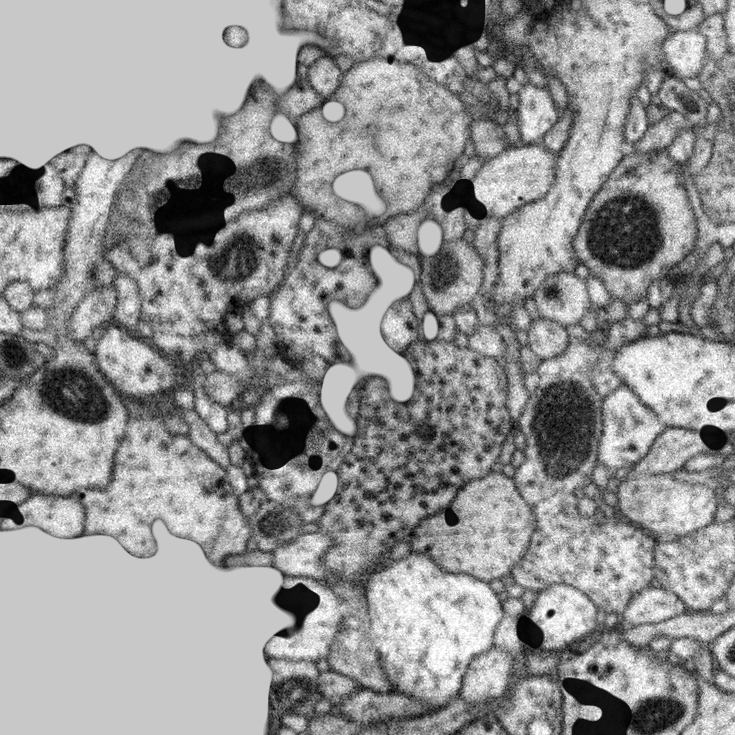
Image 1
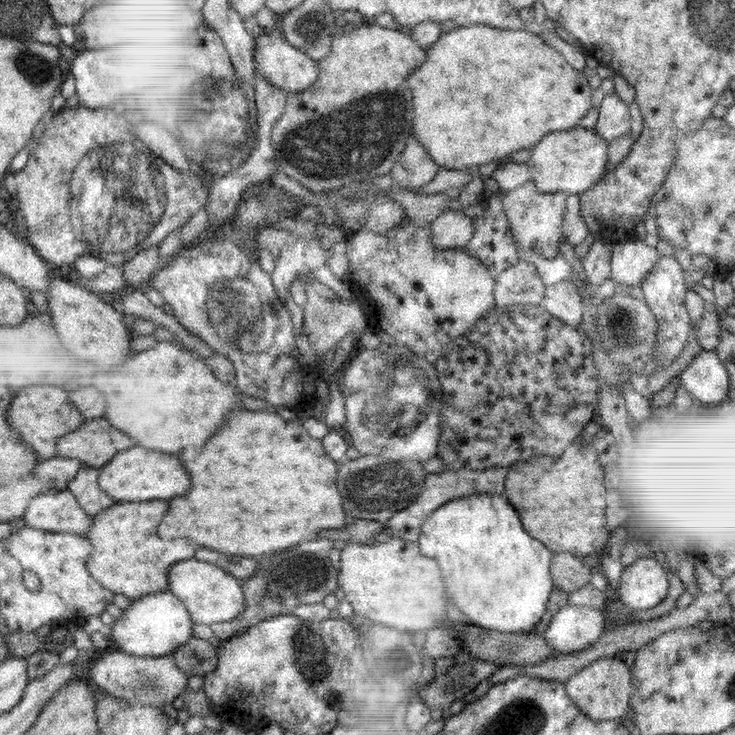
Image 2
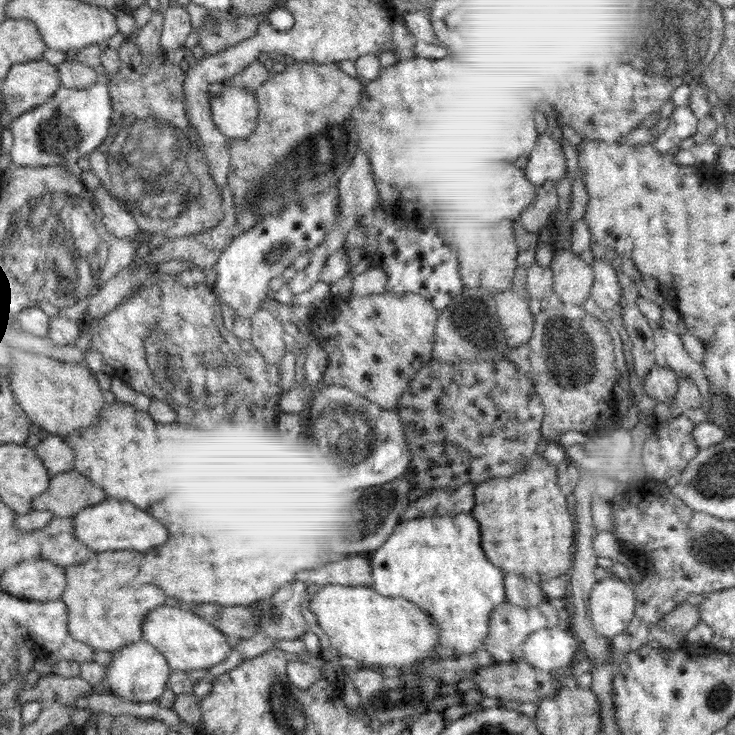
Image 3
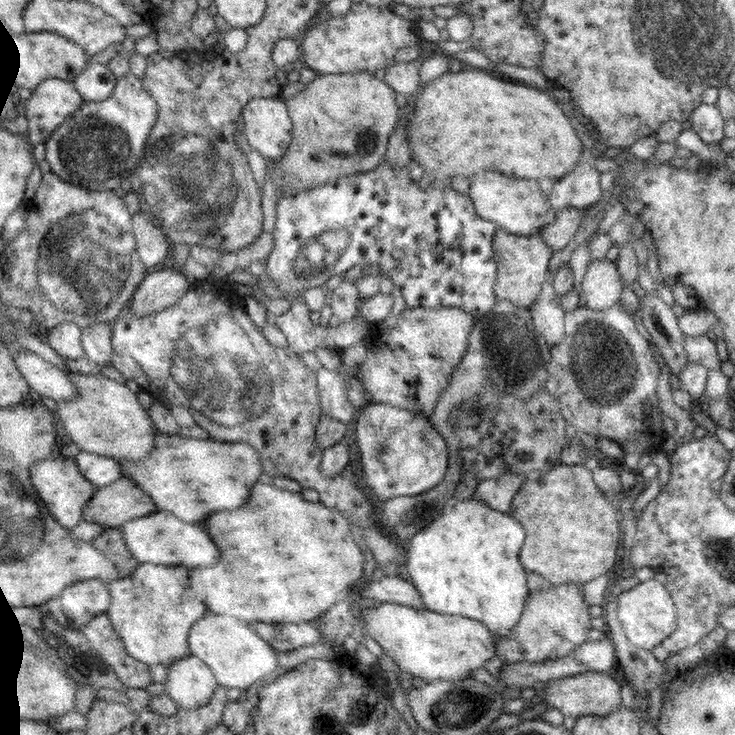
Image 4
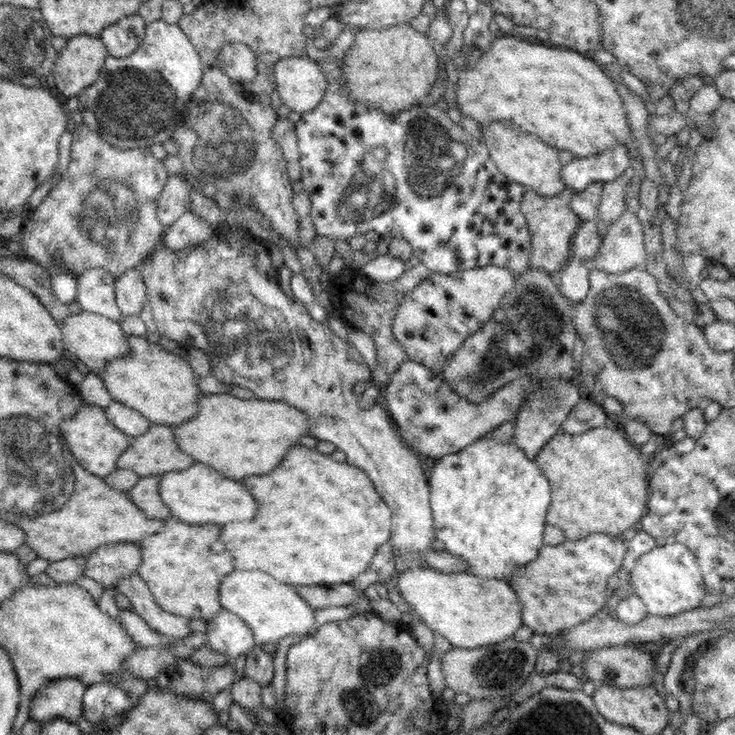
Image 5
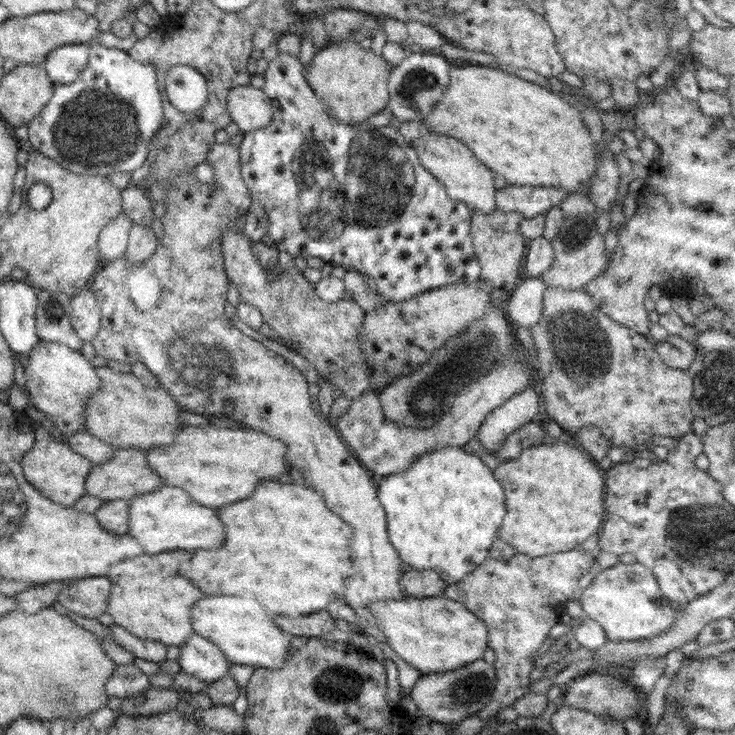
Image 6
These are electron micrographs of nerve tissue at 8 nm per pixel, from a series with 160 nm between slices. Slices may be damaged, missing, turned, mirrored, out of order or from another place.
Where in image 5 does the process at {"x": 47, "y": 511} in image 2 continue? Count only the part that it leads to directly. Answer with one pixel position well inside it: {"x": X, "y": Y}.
{"x": 107, "y": 565}

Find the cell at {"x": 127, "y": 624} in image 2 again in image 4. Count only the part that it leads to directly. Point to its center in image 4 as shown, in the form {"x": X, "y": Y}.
{"x": 191, "y": 683}

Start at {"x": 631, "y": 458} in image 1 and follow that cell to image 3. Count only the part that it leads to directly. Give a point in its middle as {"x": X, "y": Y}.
{"x": 661, "y": 383}

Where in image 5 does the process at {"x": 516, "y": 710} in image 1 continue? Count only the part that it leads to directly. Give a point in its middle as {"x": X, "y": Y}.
{"x": 643, "y": 708}

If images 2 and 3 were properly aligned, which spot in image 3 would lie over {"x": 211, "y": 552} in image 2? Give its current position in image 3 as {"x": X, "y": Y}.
{"x": 170, "y": 602}

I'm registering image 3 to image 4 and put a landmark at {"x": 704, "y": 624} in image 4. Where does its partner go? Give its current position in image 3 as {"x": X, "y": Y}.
{"x": 672, "y": 614}

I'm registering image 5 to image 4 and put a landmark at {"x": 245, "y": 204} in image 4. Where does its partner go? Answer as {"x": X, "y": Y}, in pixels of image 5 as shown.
{"x": 272, "y": 162}

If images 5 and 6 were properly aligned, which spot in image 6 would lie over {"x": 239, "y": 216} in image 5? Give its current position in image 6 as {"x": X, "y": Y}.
{"x": 186, "y": 243}

